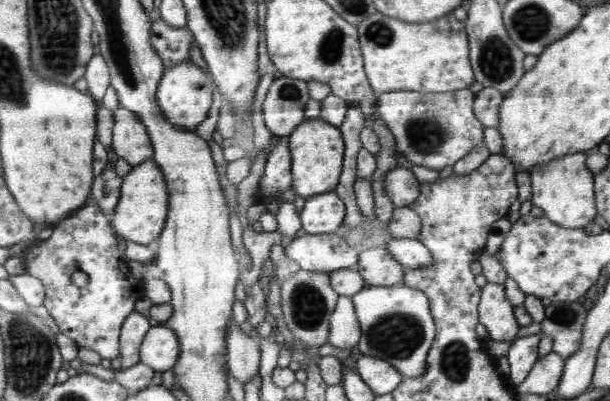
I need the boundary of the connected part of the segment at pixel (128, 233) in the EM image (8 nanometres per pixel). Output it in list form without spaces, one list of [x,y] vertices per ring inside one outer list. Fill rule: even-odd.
[[[151,159],[142,162],[139,166],[133,166],[129,170],[129,174],[123,176],[119,202],[115,206],[113,215],[113,225],[125,240],[146,245],[162,236],[168,210],[167,184],[165,184],[165,178],[163,178],[159,166]]]

